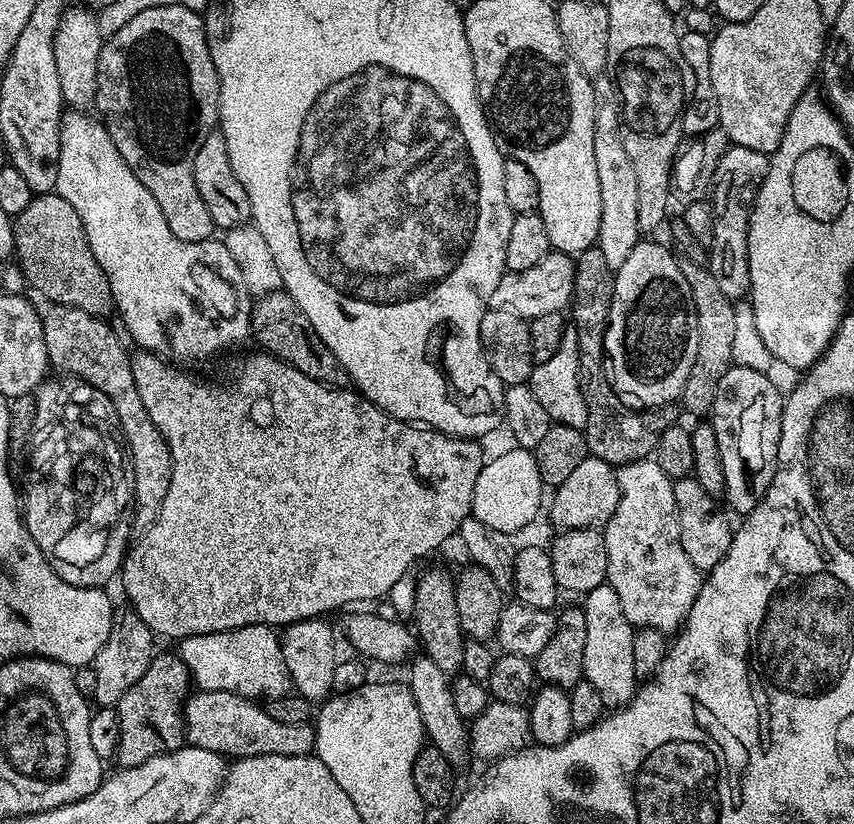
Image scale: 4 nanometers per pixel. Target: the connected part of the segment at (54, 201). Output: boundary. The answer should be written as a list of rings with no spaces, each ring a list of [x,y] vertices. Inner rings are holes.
[[[55,191],[45,192],[43,194],[36,194],[33,195],[32,201],[30,202],[30,206],[26,206],[26,210],[22,210],[22,214],[18,214],[14,218],[14,256],[15,259],[20,259],[20,268],[19,271],[22,273],[24,271],[24,276],[28,279],[28,284],[30,287],[33,288],[36,292],[41,292],[42,295],[45,296],[46,299],[52,300],[48,301],[51,302],[53,305],[59,306],[61,308],[77,308],[78,310],[86,310],[86,314],[90,314],[91,316],[99,316],[101,318],[108,318],[113,315],[114,312],[114,305],[112,302],[112,291],[110,290],[110,282],[106,282],[106,274],[102,274],[102,266],[98,266],[98,258],[94,258],[94,250],[90,250],[90,242],[86,242],[86,230],[82,226],[82,218],[78,218],[77,212],[74,211],[74,206],[70,206],[70,202],[66,202],[66,198],[62,198],[61,196],[56,195]]]

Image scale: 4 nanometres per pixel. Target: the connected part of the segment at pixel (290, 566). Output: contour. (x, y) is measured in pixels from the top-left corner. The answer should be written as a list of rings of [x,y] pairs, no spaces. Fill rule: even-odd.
[[[140,350],[132,356],[134,386],[138,386],[138,398],[142,398],[142,406],[146,406],[150,422],[158,426],[170,448],[172,477],[158,518],[150,530],[146,530],[146,534],[129,547],[118,580],[124,583],[124,592],[132,603],[129,604],[131,611],[136,612],[157,637],[173,636],[173,641],[179,642],[187,636],[229,632],[255,624],[287,626],[297,624],[299,620],[323,617],[328,614],[324,612],[344,608],[355,600],[387,597],[394,582],[413,571],[412,564],[430,555],[435,548],[442,547],[451,536],[453,539],[459,533],[462,522],[472,516],[474,486],[486,463],[486,455],[476,445],[479,443],[475,439],[447,436],[435,432],[433,428],[413,426],[409,421],[394,418],[374,406],[355,390],[320,384],[314,378],[306,378],[302,370],[294,370],[294,366],[282,362],[277,356],[269,356],[263,350],[257,353],[257,356],[245,358],[244,365],[225,388],[215,388],[204,380],[195,380],[188,370],[173,366],[153,352]]]

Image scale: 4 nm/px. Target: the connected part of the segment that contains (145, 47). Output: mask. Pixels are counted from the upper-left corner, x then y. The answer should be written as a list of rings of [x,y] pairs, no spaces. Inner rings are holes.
[[[154,6],[150,10],[142,10],[142,14],[138,14],[138,18],[130,18],[130,22],[126,22],[126,26],[122,26],[122,30],[118,30],[118,34],[107,37],[98,58],[94,108],[105,130],[110,134],[114,146],[118,146],[118,154],[122,154],[126,166],[130,166],[130,170],[134,170],[138,182],[142,182],[142,186],[146,186],[146,190],[150,190],[150,194],[154,194],[154,202],[158,202],[159,208],[162,209],[162,218],[166,218],[170,230],[174,230],[174,234],[178,234],[178,238],[182,238],[182,242],[202,242],[213,239],[214,225],[210,218],[210,210],[206,206],[206,202],[202,202],[202,194],[198,194],[198,186],[194,186],[194,157],[198,155],[198,149],[201,148],[202,142],[206,142],[209,134],[217,131],[220,119],[218,70],[210,58],[203,15],[186,6]]]

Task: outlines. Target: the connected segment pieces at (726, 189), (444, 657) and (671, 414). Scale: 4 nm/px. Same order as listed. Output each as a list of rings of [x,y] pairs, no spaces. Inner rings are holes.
[[[732,144],[718,162],[716,179],[712,181],[710,203],[714,218],[714,238],[707,249],[706,267],[714,274],[714,282],[733,302],[749,295],[750,262],[748,261],[748,223],[758,190],[766,178],[769,157],[758,150]]]
[[[432,568],[416,580],[416,593],[412,607],[414,631],[422,645],[423,655],[430,658],[439,668],[449,674],[459,673],[462,669],[462,650],[465,634],[458,622],[458,602],[456,601],[456,581],[453,573]]]
[[[595,246],[575,257],[576,277],[570,305],[570,324],[578,334],[578,362],[582,398],[586,398],[586,426],[582,429],[588,451],[613,466],[647,460],[658,446],[658,438],[670,430],[682,416],[675,403],[661,408],[637,410],[616,395],[612,381],[606,375],[604,339],[608,329],[608,315],[614,294],[614,270],[606,263],[602,250]]]

